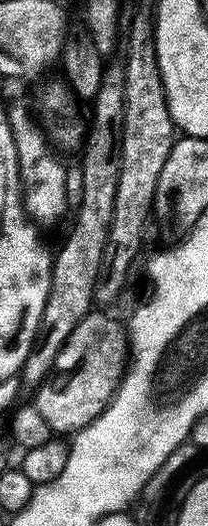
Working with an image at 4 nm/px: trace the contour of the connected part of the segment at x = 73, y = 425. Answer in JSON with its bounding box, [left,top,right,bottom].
[33,312,129,436]

